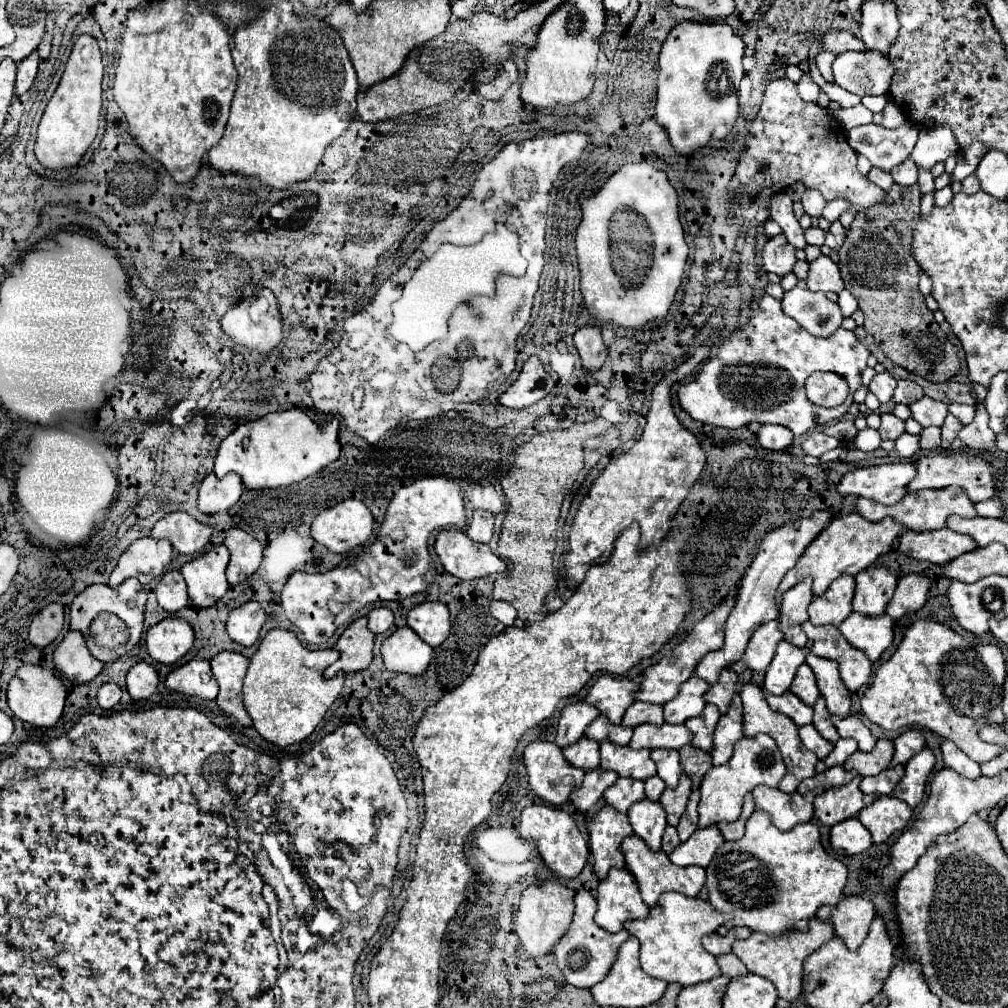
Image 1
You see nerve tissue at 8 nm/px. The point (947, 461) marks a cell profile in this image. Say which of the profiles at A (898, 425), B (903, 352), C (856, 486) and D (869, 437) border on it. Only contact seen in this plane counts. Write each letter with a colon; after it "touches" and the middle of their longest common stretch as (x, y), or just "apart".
A: apart
B: apart
C: touches (912, 477)
D: apart

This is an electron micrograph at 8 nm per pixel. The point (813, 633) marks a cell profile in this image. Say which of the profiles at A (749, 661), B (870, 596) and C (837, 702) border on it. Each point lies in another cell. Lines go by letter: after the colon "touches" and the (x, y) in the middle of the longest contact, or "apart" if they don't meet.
A: apart
B: apart
C: touches (837, 667)

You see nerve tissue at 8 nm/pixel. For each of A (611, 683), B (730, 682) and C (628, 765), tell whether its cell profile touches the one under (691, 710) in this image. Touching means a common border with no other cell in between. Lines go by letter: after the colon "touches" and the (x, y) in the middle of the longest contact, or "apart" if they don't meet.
A: apart
B: touches (703, 694)
C: apart

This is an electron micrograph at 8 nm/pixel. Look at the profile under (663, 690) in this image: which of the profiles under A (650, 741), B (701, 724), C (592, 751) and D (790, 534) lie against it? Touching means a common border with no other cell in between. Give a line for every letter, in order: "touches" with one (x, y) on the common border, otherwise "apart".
A: apart
B: apart
C: apart
D: touches (723, 636)

